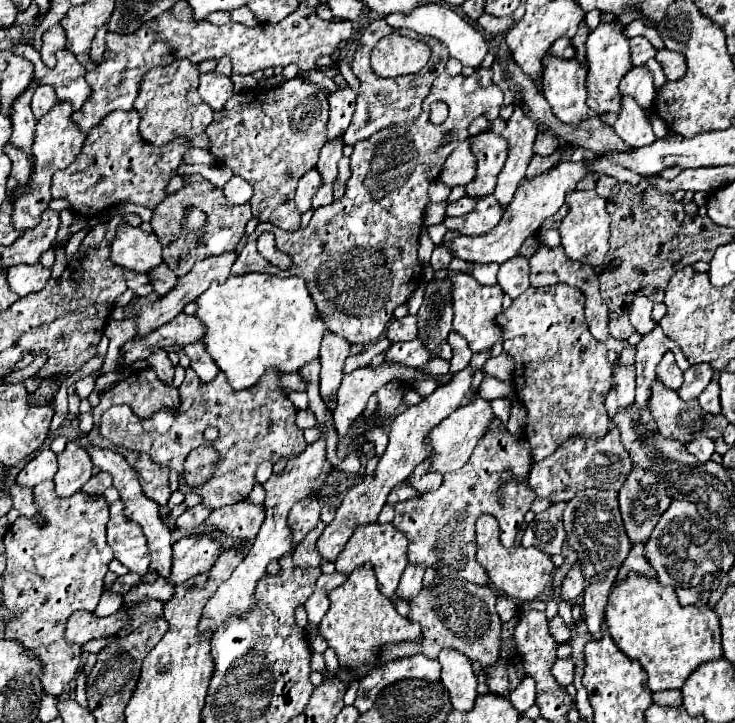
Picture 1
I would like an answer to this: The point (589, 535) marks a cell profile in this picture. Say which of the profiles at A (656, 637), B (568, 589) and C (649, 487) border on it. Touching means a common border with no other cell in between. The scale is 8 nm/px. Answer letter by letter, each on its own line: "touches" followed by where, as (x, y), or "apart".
A: touches (605, 605)
B: touches (584, 577)
C: touches (622, 520)

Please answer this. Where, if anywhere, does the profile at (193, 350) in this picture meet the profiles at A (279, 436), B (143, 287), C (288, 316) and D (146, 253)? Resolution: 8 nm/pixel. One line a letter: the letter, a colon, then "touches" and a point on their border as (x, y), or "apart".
A: touches (200, 378)
B: apart
C: touches (210, 355)
D: apart

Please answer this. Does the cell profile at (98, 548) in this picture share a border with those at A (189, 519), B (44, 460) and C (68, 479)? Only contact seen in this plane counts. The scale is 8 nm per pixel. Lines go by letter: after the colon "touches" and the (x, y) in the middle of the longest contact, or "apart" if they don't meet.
A: apart
B: touches (42, 481)
C: touches (61, 495)

